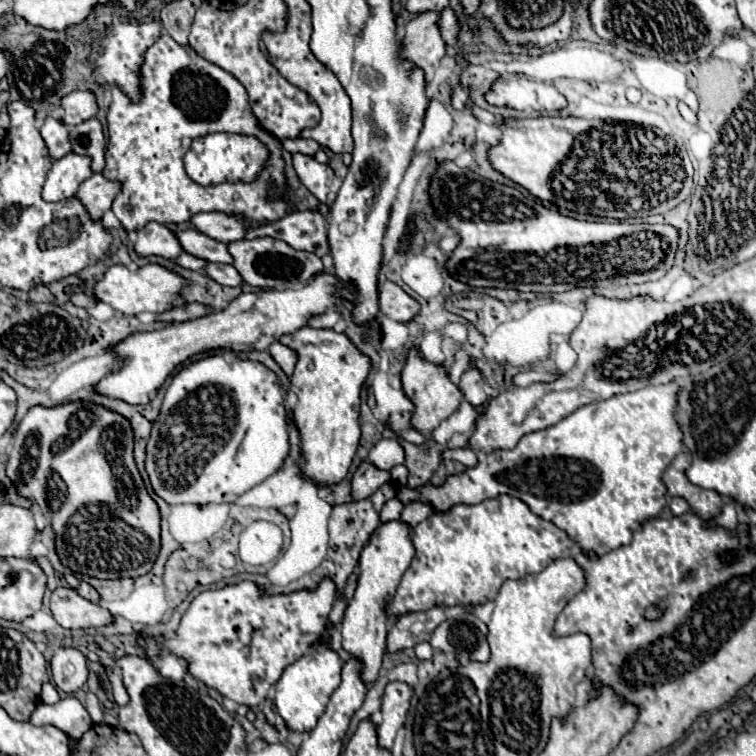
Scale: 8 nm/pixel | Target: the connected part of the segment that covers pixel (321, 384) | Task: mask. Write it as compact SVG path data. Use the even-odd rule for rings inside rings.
M305 326L283 336L279 342L297 354L291 390L299 398L293 418L301 434L301 472L317 484L337 484L347 476L359 446L361 388L369 376L371 358L359 352L345 332L335 332L331 328Z

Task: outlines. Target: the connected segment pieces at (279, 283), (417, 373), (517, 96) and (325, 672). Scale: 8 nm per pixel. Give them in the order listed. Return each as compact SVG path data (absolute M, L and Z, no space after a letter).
M269 236L253 238L253 240L243 238L237 242L231 242L229 252L235 260L233 266L243 276L243 280L247 284L259 286L259 288L275 288L275 290L293 288L293 266L295 266L295 288L301 288L313 274L323 270L323 262L315 254L305 252L305 250L293 250L287 242L275 240Z
M411 348L409 356L407 356L407 364L403 368L403 390L405 394L411 398L411 402L415 404L415 412L413 412L413 428L417 430L433 430L435 426L439 426L439 422L447 416L451 416L457 408L459 402L463 398L461 390L457 384L453 384L453 380L449 378L447 370L443 364L433 364L429 360L425 360L419 354L419 348Z
M497 80L487 94L487 102L493 106L509 106L525 112L561 110L567 100L551 84L523 80L521 84L509 80Z
M323 646L321 650L307 652L297 662L285 668L279 682L275 684L275 708L285 720L285 724L295 732L309 732L315 728L317 718L325 712L325 706L335 692L335 688L341 684L341 668L343 668L341 656L331 650L329 646Z

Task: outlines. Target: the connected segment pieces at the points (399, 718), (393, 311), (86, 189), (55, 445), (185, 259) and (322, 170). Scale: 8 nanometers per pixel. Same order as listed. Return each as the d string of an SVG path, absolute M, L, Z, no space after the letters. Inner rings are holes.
M405 682L387 684L385 694L383 694L383 706L381 706L383 722L377 726L379 744L383 748L393 746L395 734L405 722L405 714L409 710L411 696L413 696L413 688L409 684L405 684Z
M385 282L379 288L379 310L391 320L411 322L419 314L421 306L401 286L395 282Z
M93 174L79 186L75 196L85 204L91 218L99 220L111 208L115 196L119 194L119 188L119 182L107 180L103 174Z
M65 402L45 408L31 406L23 416L7 462L7 476L19 494L39 502L57 532L57 554L75 574L93 578L135 578L151 570L161 548L161 514L149 496L133 460L133 430L125 416L93 402Z
M183 252L183 256L177 258L177 262L183 266L183 268L191 268L191 270L203 270L207 266L207 260L199 258L199 256L193 256L189 252Z
M293 154L293 166L297 170L299 180L307 186L307 190L321 202L327 204L327 194L329 194L329 186L335 178L333 168L329 164L319 164L313 156L295 156Z

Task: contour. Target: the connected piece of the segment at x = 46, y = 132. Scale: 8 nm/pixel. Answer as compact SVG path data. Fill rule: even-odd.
M49 116L45 124L41 126L41 136L49 148L49 154L53 158L63 158L67 152L71 152L71 142L69 142L69 130L67 124L61 118Z

